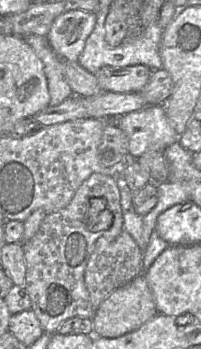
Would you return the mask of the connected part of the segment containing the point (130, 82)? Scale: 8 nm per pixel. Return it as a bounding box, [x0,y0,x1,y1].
[95,65,152,92]

